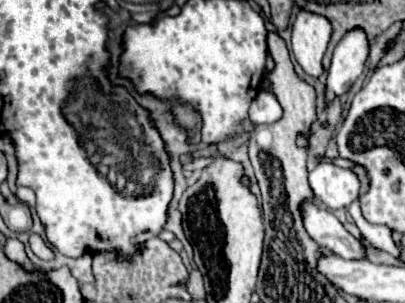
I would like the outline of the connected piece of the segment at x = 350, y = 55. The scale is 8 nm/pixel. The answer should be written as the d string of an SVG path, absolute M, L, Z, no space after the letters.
M360 28L348 32L338 42L338 46L334 48L326 80L326 92L324 92L326 104L330 104L334 98L346 94L352 88L352 84L364 70L366 58L368 58L368 40Z

